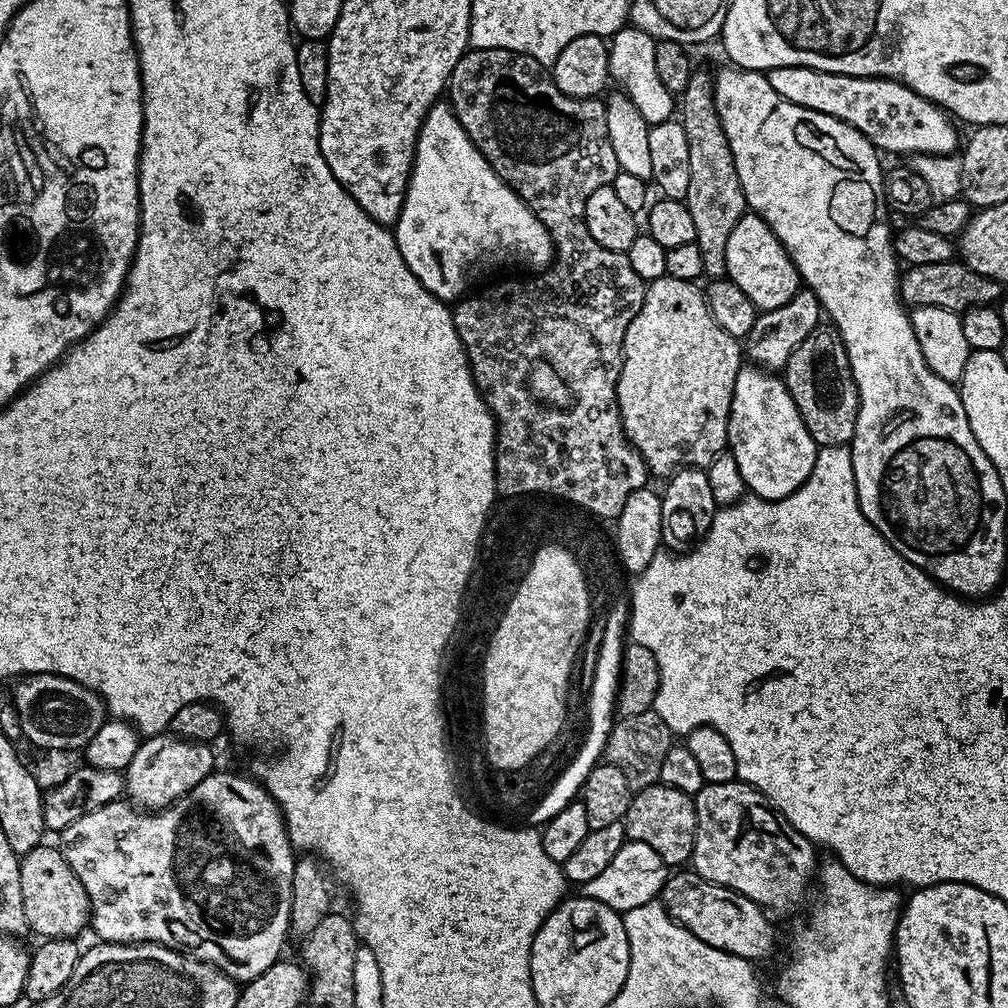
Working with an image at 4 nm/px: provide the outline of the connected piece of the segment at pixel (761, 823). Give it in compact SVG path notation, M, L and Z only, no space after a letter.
M739 779L721 784L705 784L694 799L696 833L690 864L699 876L718 886L726 886L773 913L788 912L803 902L804 895L808 892L808 883L811 880L813 883L818 868L817 849L811 840L794 830L794 826L790 826L788 819L757 788L752 788Z

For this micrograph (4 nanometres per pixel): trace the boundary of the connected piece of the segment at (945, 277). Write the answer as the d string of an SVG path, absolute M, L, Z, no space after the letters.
M953 258L946 262L933 262L931 266L908 266L903 269L900 277L900 298L905 305L912 308L922 306L938 306L942 310L950 310L957 314L963 314L974 306L999 305L1002 299L1002 286L994 278L986 278L986 274L978 274L978 270L970 270L963 260Z

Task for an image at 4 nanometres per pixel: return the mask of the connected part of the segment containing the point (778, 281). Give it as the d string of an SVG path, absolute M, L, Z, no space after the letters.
M755 214L738 218L738 226L734 226L730 239L726 241L726 276L746 293L746 298L754 302L756 309L765 312L786 306L786 302L790 302L790 298L794 298L794 294L802 288L790 254L768 223Z

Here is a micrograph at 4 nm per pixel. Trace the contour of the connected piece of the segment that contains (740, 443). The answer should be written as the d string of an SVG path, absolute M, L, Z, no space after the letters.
M759 366L741 367L734 382L734 398L730 402L728 419L728 448L734 462L738 462L738 470L742 470L745 489L762 500L781 500L801 488L810 470L814 470L818 451L818 445L814 438L810 438L810 430L806 430L806 422L802 422L802 414L798 414L798 406L794 406L794 398L790 398L790 390L783 379Z

